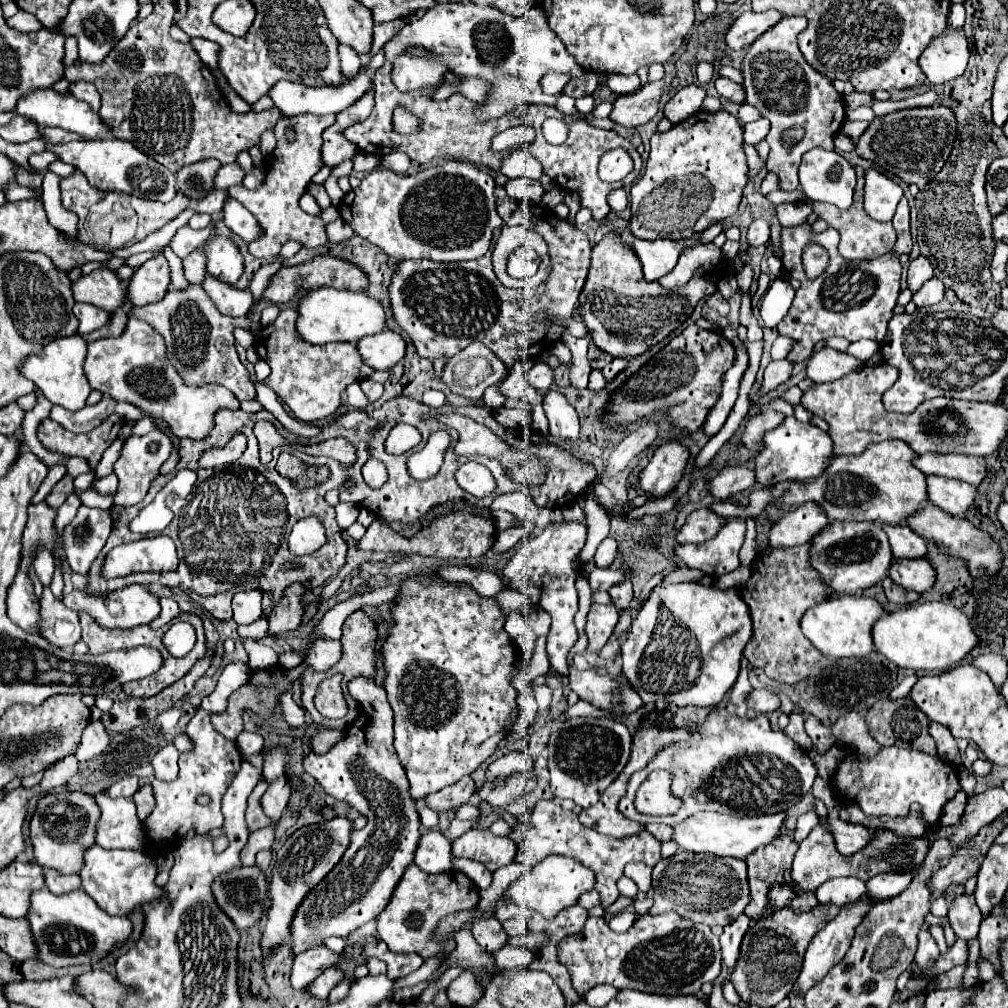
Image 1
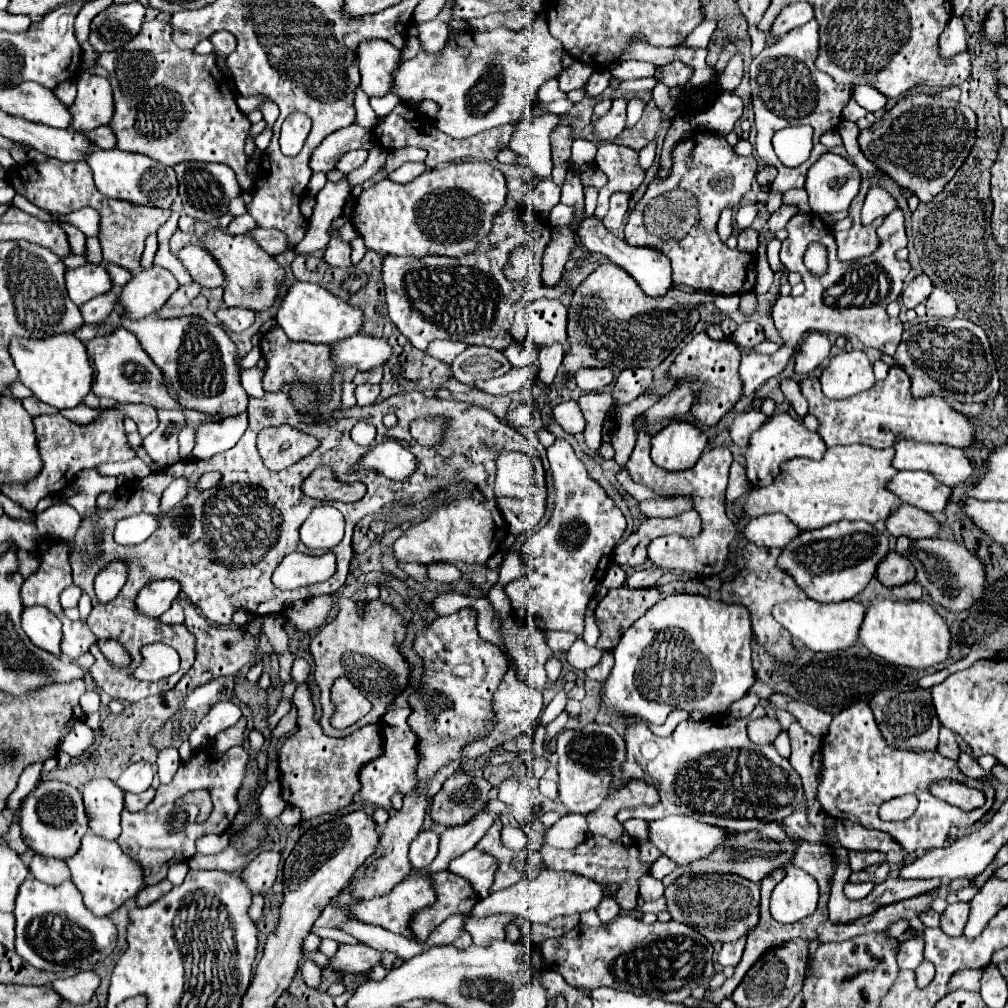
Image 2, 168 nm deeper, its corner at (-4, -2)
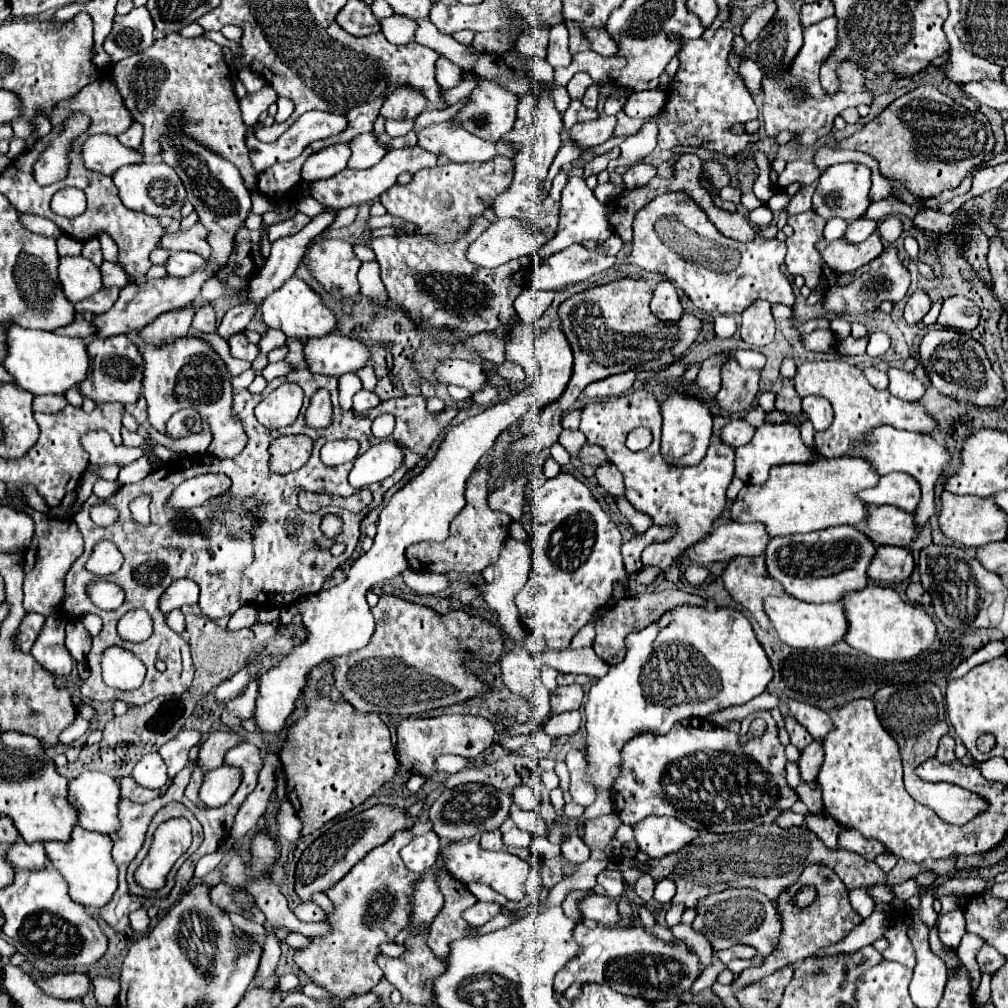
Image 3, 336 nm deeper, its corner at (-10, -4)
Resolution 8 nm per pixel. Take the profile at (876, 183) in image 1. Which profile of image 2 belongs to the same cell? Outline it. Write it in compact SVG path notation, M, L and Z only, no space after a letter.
M873 186L865 196L865 204L863 204L863 210L861 210L861 224L869 226L875 218L891 214L895 210L895 206L897 204L895 204L893 196L885 188Z

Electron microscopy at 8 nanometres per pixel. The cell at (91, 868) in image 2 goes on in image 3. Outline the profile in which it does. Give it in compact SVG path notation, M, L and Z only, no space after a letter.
M75 826L71 834L71 842L45 842L45 852L53 864L55 870L63 874L63 878L69 884L69 896L87 906L87 908L103 908L111 902L113 894L117 892L117 864L111 856L113 840L99 832L89 832L81 826Z

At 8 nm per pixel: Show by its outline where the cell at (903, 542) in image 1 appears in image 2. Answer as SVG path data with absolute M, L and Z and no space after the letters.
M901 536L897 538L897 552L903 552L903 556L913 562L917 570L915 582L919 582L923 590L931 596L931 600L937 606L945 608L947 612L959 614L985 598L985 588L987 588L985 568L981 560L973 552L969 552L965 546L953 540L943 540L943 538L909 540Z

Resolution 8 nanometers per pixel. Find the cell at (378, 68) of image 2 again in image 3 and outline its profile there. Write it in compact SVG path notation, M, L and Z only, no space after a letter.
M397 86L381 106L385 118L417 118L427 106L427 98L415 86Z

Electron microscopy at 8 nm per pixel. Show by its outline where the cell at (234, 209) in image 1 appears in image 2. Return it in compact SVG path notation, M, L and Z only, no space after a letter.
M257 228L251 232L251 236L255 236L255 240L259 242L259 246L269 254L269 256L279 256L283 254L289 244L287 244L287 236L283 236L283 232L279 230L265 230L265 228Z

